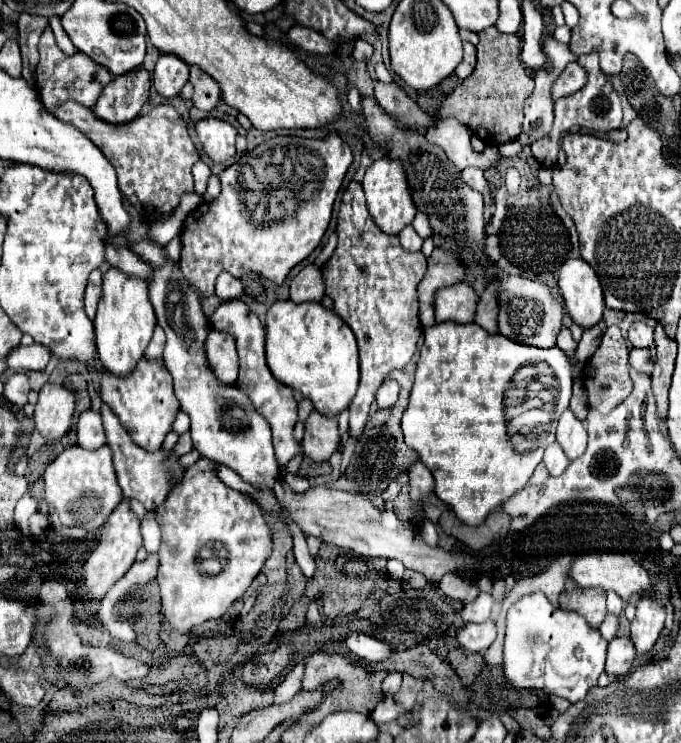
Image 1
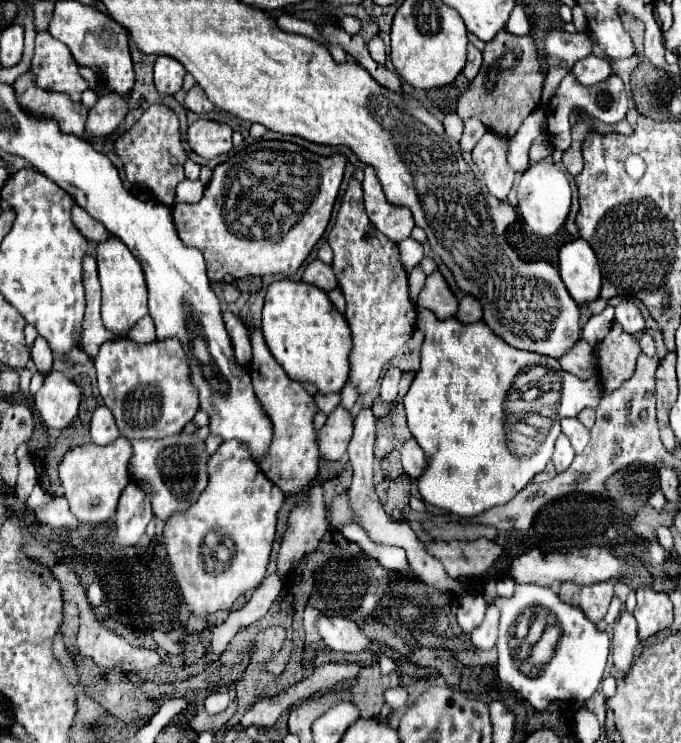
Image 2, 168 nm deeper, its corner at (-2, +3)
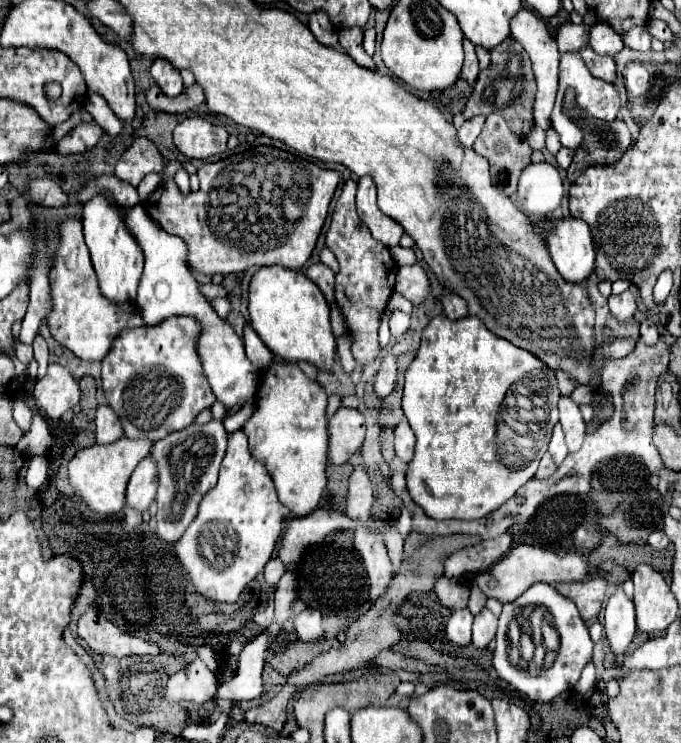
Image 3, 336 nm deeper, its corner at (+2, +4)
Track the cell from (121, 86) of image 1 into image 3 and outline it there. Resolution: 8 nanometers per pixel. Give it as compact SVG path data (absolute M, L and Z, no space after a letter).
M89 122L89 124L79 124L75 126L65 138L63 142L59 142L57 150L61 154L77 154L77 152L85 152L89 148L93 148L103 136L103 128L97 122Z

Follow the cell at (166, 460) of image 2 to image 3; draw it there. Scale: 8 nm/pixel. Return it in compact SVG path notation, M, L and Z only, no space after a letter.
M211 420L203 426L191 424L183 430L167 434L151 446L149 458L157 464L159 488L157 488L157 536L165 542L177 542L183 530L197 514L201 498L217 484L219 464L225 456L227 432L221 420Z

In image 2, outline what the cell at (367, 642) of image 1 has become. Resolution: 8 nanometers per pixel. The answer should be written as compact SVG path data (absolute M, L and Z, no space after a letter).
M317 617L317 631L323 639L323 643L339 653L353 653L353 651L365 651L365 647L371 643L357 625L343 617Z

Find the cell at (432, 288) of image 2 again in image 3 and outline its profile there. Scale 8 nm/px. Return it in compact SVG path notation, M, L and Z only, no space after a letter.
M419 264L401 266L397 272L395 290L413 304L423 304L431 294L431 282Z

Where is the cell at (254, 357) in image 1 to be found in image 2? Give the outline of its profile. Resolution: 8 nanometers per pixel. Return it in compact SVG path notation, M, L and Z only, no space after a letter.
M257 329L251 331L251 343L253 343L253 361L249 363L249 373L255 385L257 399L265 415L269 415L269 421L273 423L273 439L271 439L269 451L261 457L259 467L275 485L283 489L283 493L299 495L319 475L321 455L317 447L317 431L313 427L317 405L313 395L309 395L299 381L289 379L283 367L273 359L267 343L263 341L261 331Z

